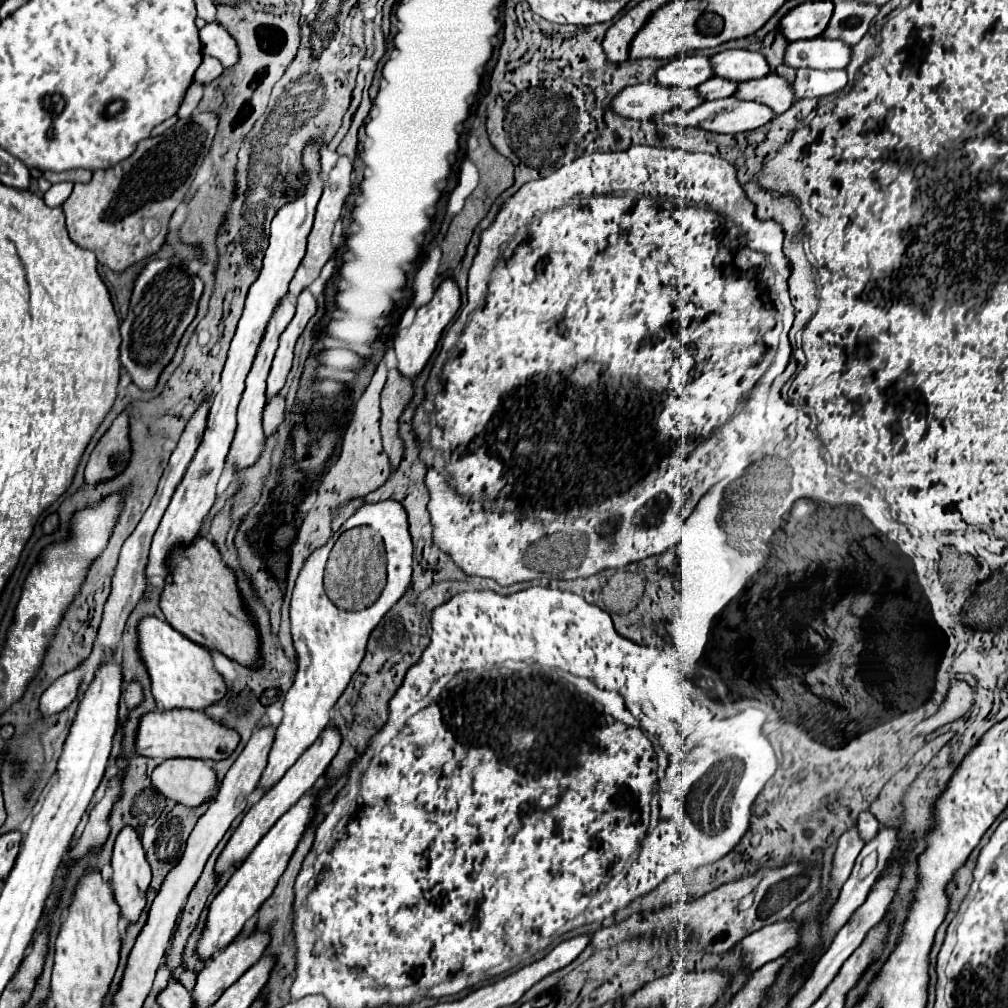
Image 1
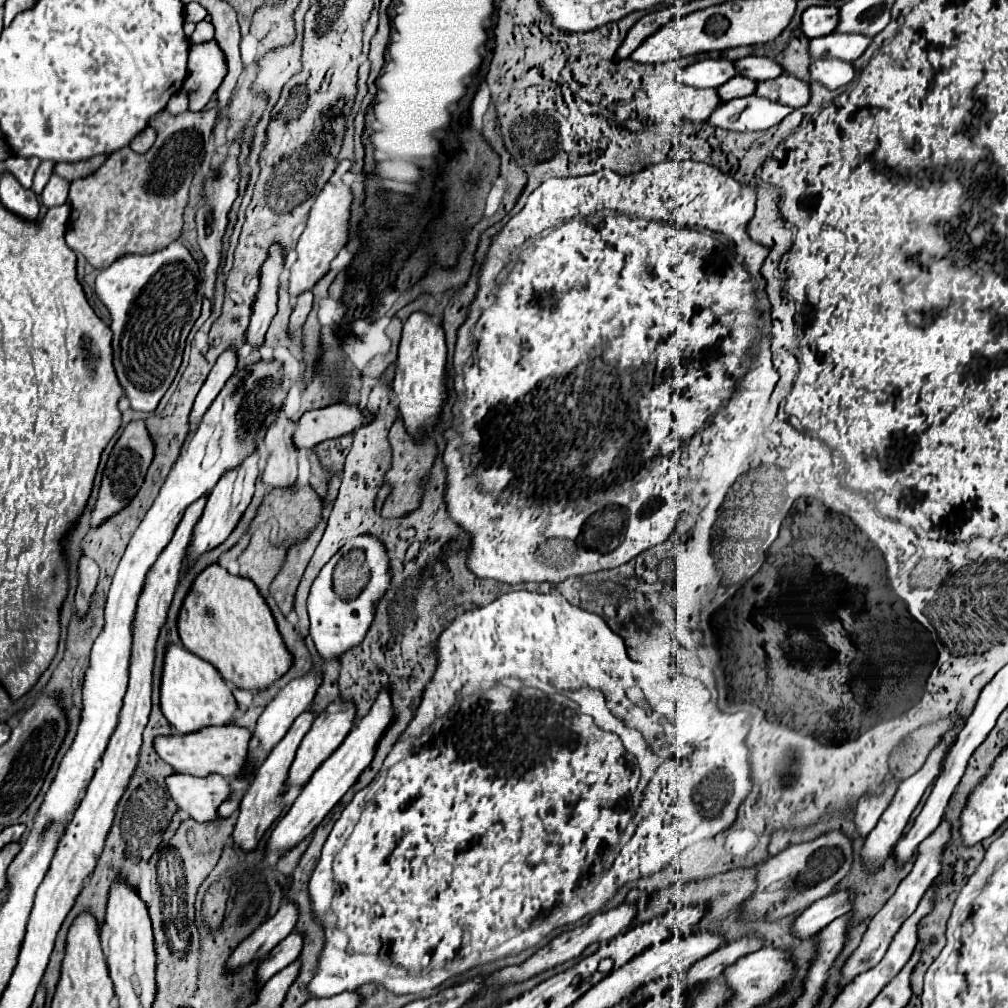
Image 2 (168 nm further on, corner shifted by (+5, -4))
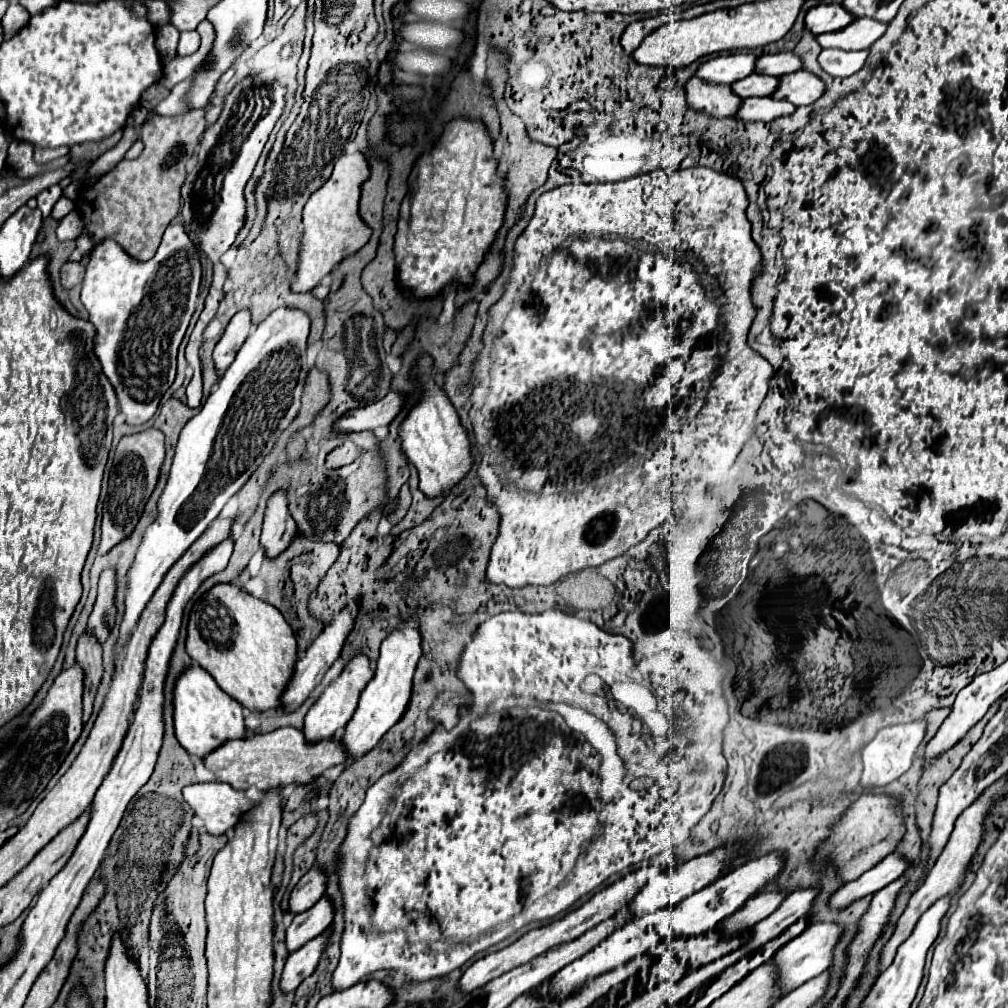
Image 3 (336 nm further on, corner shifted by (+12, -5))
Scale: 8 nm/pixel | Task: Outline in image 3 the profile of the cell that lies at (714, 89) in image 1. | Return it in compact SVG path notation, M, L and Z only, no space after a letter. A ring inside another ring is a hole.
M750 74L748 78L742 78L732 84L734 94L740 98L750 98L750 96L772 96L774 90L778 88L780 78L776 76L766 76L766 74Z

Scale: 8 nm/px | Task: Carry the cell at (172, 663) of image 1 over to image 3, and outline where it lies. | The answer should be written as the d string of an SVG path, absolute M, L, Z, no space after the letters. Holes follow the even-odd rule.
M194 664L192 670L184 672L180 676L180 682L176 682L174 726L176 726L176 738L182 744L182 748L188 754L198 756L198 758L208 756L212 750L216 750L228 740L246 738L242 706L234 698L230 698L216 684L216 680L198 664Z

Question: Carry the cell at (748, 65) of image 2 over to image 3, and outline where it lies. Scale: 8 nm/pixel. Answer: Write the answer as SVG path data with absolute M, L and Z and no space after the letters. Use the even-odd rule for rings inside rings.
M778 52L778 54L766 54L758 58L756 72L770 74L770 76L784 76L802 70L802 60L794 52Z

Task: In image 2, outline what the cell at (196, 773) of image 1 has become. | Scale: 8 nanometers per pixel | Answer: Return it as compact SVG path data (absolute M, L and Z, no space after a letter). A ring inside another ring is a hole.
M173 773L165 779L167 791L179 809L187 811L195 821L211 821L217 817L217 807L227 799L231 787L221 775L193 777Z

